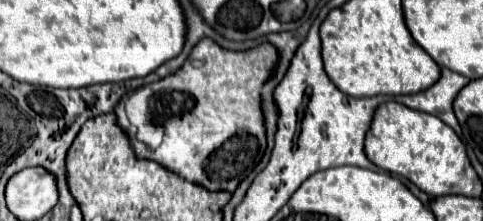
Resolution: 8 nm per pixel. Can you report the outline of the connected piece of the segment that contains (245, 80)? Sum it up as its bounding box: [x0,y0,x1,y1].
[143,39,277,193]

